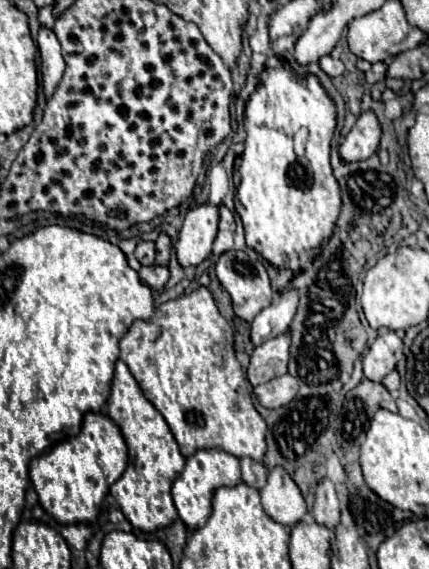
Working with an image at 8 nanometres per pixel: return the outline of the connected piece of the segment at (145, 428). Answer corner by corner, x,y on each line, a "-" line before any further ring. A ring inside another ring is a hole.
117,361
115,377
111,385
111,397
107,403
107,415
121,429
123,439
129,447
129,463
125,473
113,483
111,495
119,503
127,521
143,531
151,533
157,529
169,527
177,519
177,509
171,497
173,481
181,475
185,467
185,457
179,451
179,445
169,431
163,415
143,397
137,381
133,379
129,367
123,361

